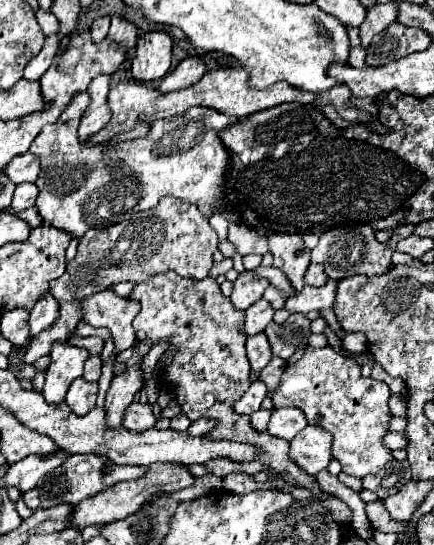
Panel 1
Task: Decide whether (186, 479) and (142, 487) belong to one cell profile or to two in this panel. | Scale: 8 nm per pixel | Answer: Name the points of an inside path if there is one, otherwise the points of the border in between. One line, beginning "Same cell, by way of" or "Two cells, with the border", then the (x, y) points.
Same cell, by way of (176, 476)

